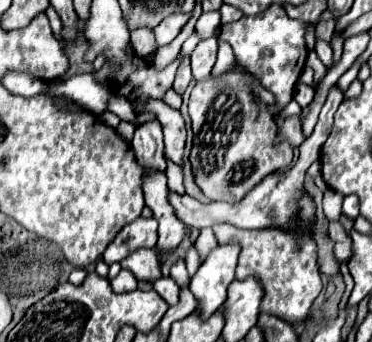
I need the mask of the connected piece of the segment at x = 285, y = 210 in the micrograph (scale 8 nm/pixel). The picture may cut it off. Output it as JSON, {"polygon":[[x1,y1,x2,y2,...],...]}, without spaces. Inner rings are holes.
{"polygon":[[333,87,331,95,327,97,319,121,315,125,315,131,311,133,311,137,305,139,305,143,299,147,299,159,293,167,289,167,287,171,279,171,275,175,267,175,267,179,263,179,263,183,259,183,259,187,251,189,239,203,209,203,203,205,199,201,195,201,189,195,177,195,177,193,169,193,169,201,175,209,175,215,189,225,191,229,205,229,205,227,213,227,215,223,231,223,233,227,239,229,263,229,263,227,281,227,283,231,295,231,297,229,297,213,299,213,299,199,305,195,305,173,311,167,313,161,319,159,319,151,321,145,325,143,325,139,331,133,333,127,333,115,337,111,337,107,343,101,343,93]]}

